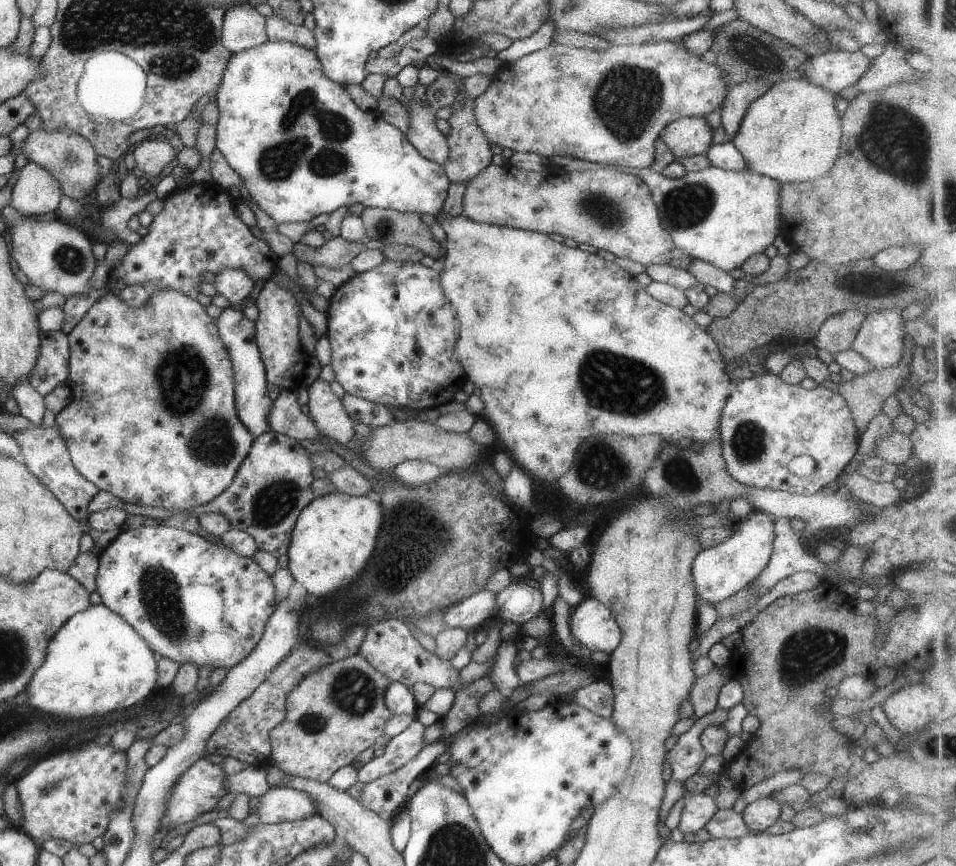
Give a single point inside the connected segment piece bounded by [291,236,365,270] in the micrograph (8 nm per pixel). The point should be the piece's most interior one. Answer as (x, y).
(336, 253)

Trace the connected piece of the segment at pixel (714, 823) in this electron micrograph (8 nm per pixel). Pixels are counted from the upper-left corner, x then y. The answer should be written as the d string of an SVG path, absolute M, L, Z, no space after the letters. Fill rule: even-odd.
M718 809L705 829L713 839L734 839L756 834L746 825L743 814L732 809Z

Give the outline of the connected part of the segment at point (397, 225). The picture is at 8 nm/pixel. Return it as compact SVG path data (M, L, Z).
M366 207L359 218L366 230L366 240L379 240L385 247L407 245L440 261L441 265L446 260L444 245L436 242L431 229L417 213Z

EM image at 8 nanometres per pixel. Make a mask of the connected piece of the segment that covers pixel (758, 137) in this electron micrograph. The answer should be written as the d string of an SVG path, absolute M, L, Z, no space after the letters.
M803 78L778 82L762 97L754 100L738 133L731 140L742 154L749 172L772 178L780 184L814 181L825 176L834 166L841 148L841 118L836 111L837 95Z

